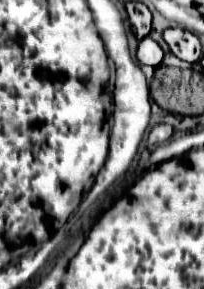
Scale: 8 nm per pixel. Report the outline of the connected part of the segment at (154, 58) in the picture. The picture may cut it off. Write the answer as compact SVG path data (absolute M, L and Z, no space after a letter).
M143 38L139 42L139 48L137 48L137 58L139 58L141 64L149 64L149 66L157 68L161 64L161 60L163 60L163 50L155 40Z

